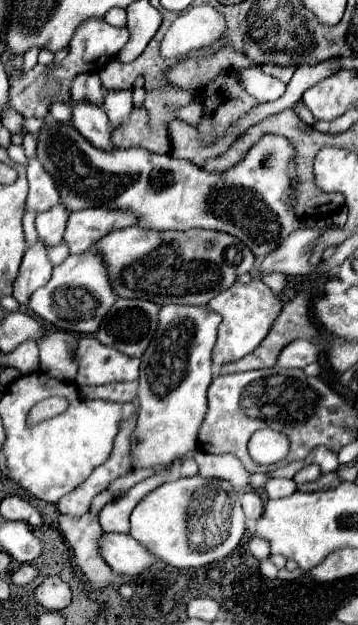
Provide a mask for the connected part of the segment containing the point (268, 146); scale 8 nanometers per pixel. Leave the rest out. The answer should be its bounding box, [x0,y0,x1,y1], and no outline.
[37,119,301,257]

